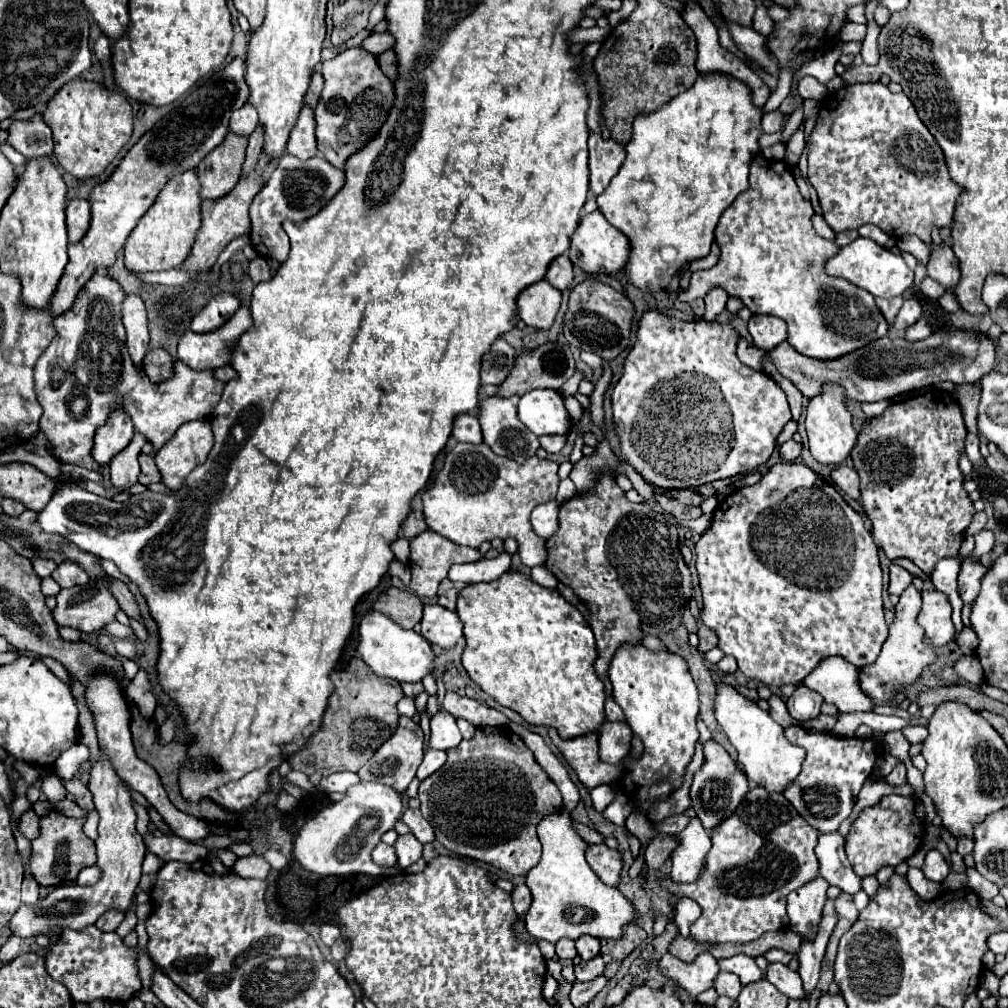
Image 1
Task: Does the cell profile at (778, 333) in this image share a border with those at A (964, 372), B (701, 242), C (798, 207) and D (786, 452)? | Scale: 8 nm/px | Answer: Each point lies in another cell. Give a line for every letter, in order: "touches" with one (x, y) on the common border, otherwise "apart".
A: touches (777, 345)
B: apart
C: touches (775, 316)
D: apart

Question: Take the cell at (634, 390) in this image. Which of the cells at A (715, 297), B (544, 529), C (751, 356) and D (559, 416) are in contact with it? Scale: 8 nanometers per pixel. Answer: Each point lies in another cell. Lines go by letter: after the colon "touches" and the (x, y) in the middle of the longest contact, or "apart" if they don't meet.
A: touches (708, 320)
B: apart
C: touches (742, 362)
D: apart

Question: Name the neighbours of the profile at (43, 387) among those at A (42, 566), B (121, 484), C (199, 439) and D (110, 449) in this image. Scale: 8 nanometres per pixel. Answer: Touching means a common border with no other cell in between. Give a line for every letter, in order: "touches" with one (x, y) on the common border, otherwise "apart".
A: apart
B: touches (141, 434)
C: touches (178, 428)
D: touches (103, 424)

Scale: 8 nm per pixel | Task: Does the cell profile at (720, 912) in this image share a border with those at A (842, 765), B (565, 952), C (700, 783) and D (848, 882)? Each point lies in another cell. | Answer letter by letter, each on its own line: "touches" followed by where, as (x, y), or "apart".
A: touches (799, 813)
B: apart
C: touches (732, 812)
D: touches (815, 854)

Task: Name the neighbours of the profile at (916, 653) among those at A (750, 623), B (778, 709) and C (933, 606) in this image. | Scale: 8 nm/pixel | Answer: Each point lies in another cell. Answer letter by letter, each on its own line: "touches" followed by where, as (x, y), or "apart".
A: touches (879, 653)
B: apart
C: touches (921, 626)

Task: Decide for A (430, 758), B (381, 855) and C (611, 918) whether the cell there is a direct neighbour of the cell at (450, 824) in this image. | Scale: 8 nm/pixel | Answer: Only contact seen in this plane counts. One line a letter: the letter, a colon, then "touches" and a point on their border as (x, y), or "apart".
A: touches (436, 770)
B: apart
C: touches (539, 839)

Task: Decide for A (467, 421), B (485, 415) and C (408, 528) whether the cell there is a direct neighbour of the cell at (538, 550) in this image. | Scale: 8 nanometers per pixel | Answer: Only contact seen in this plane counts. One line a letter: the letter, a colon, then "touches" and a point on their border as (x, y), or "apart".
A: touches (467, 442)
B: touches (506, 456)
C: touches (424, 519)

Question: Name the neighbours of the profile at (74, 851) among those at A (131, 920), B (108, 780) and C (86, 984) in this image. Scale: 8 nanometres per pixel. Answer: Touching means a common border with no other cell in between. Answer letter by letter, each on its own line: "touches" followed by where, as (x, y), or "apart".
A: apart
B: touches (96, 852)
C: apart

